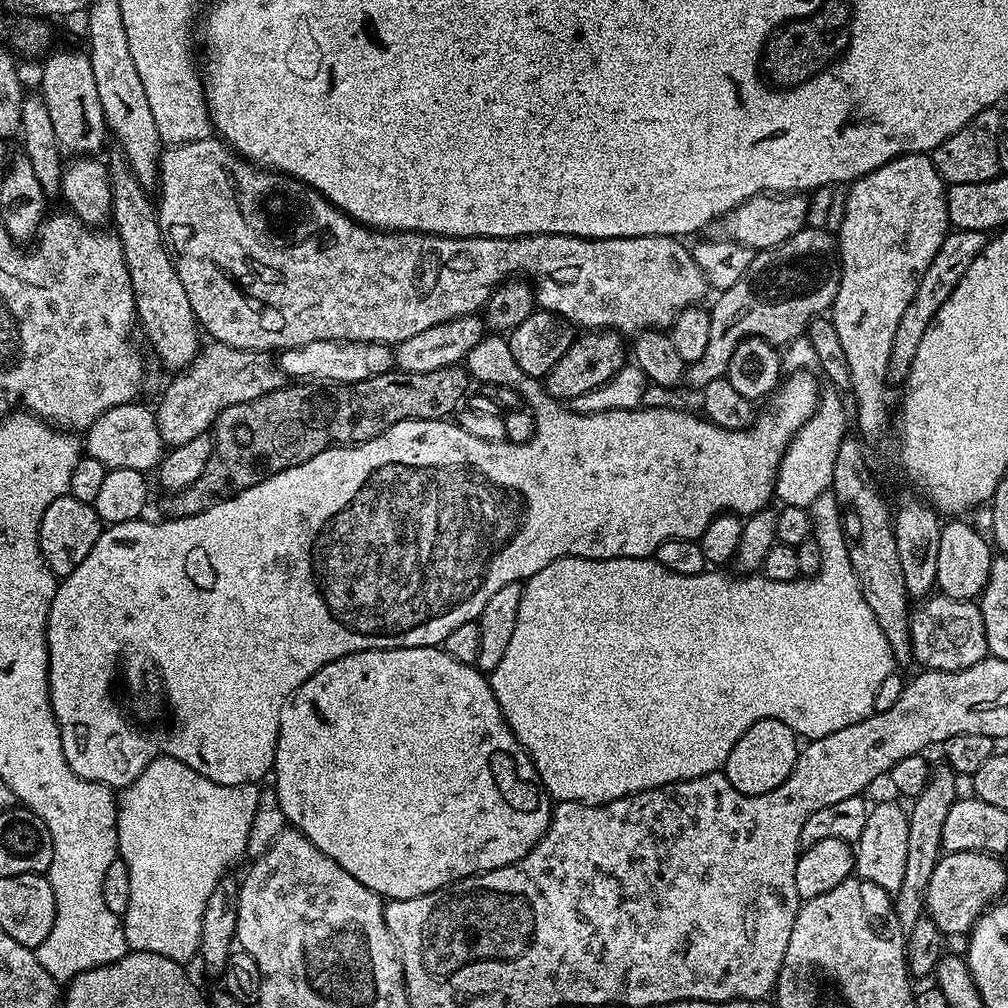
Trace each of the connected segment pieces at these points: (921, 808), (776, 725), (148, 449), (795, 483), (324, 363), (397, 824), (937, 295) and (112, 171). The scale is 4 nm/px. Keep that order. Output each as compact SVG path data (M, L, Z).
M947 762L931 769L926 786L922 792L915 796L907 809L910 822L909 846L906 849L906 874L902 878L902 886L894 893L896 900L896 920L904 930L914 926L920 916L925 915L924 899L926 890L930 886L930 874L934 874L934 866L940 861L942 855L942 826L950 814L950 806L958 799L956 792L958 773Z
M763 720L754 722L754 726L750 726L750 730L746 730L746 734L742 734L742 738L738 738L738 742L734 742L734 750L730 750L730 758L726 758L722 771L734 786L734 790L747 796L761 796L782 786L782 782L786 782L786 778L794 770L797 755L798 737L790 730L790 726L786 726L786 722Z
M133 402L114 406L102 413L95 422L86 430L88 437L83 437L82 448L87 455L98 458L109 468L129 468L145 474L151 473L159 465L166 445L159 433L159 424L156 421L156 413L150 407Z
M825 391L815 414L798 430L782 462L776 479L775 499L781 505L789 504L799 508L811 509L812 503L823 492L827 493L834 478L834 460L838 458L838 446L842 446L844 437L850 428L850 416L844 413L844 404L835 396L835 391Z
M357 340L306 342L302 346L283 349L279 356L279 369L285 377L296 382L353 384L354 382L366 382L366 378L381 376L393 371L394 368L393 349L387 344L378 342L358 342Z
M443 647L435 648L371 648L365 652L351 652L326 666L309 678L280 715L280 733L276 739L276 762L274 791L285 821L300 832L322 854L334 858L346 874L358 878L362 886L374 890L385 901L418 898L434 890L464 880L482 872L498 870L518 862L548 832L552 821L554 801L536 779L536 767L517 742L510 730L498 702L494 698L489 677L479 668L458 662L444 652Z
M960 229L951 231L947 238L943 240L943 244L934 256L933 261L927 266L926 273L922 274L922 281L918 284L918 288L910 300L910 305L906 306L906 311L902 314L901 321L898 322L894 346L891 347L890 362L887 368L889 385L901 385L907 379L909 368L913 364L915 350L922 340L922 335L929 328L934 314L941 309L942 304L946 302L946 298L953 292L954 286L958 284L962 275L970 268L971 262L974 262L974 258L985 248L987 241L987 233L962 231Z
M113 150L106 156L110 186L112 187L112 220L114 230L126 258L126 266L132 283L132 296L136 300L136 316L144 326L157 356L171 370L188 367L202 349L202 329L196 323L196 315L182 290L182 278L178 278L176 261L160 228L157 205L150 197L149 189L143 188L123 152Z

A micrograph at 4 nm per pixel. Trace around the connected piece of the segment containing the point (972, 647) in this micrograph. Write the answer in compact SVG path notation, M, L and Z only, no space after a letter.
M934 594L911 611L909 628L913 659L929 671L957 672L969 669L989 655L985 622L975 601Z

